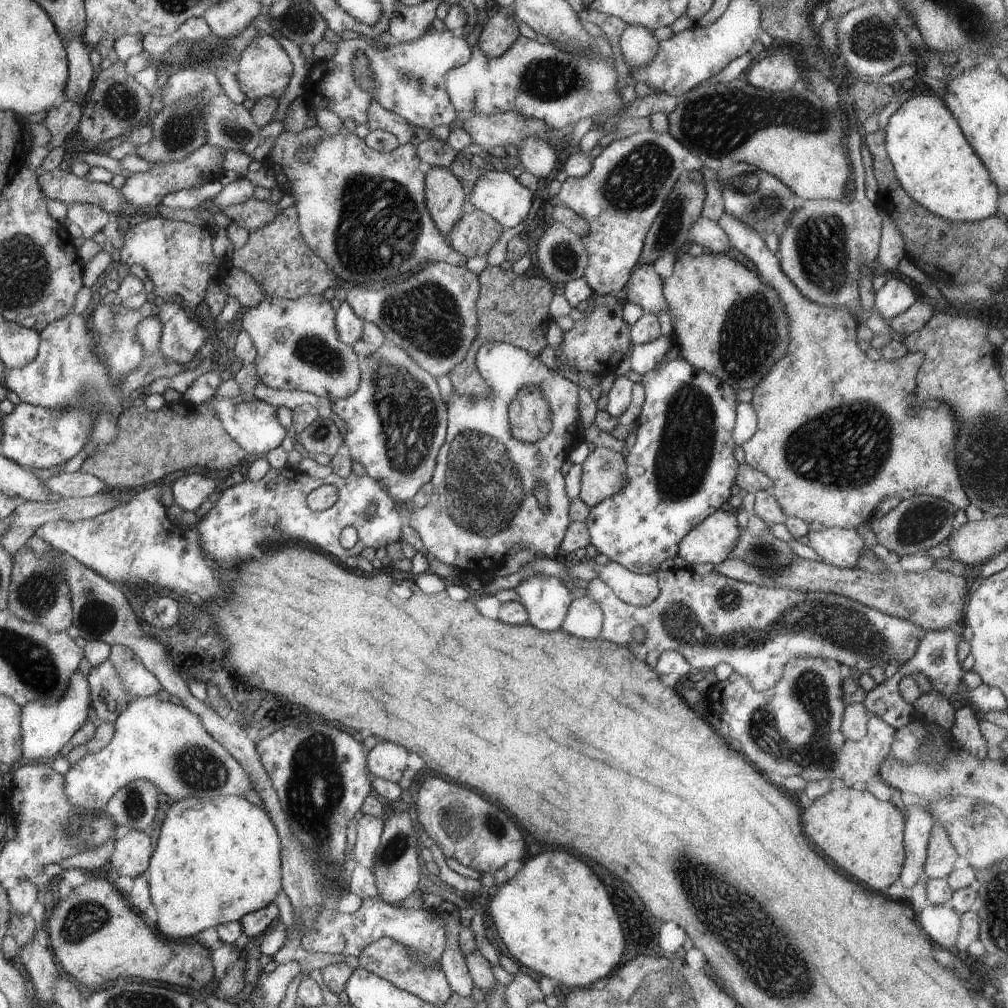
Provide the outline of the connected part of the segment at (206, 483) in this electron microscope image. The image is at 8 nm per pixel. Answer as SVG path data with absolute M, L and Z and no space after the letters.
M184 474L170 484L175 505L196 512L216 489L216 482L200 474Z

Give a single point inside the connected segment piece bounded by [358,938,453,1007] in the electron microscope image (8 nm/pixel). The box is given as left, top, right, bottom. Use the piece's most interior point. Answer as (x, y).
(385, 958)

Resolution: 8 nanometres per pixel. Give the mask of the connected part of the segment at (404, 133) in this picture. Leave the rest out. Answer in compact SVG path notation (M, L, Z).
M374 101L366 110L365 124L369 129L386 130L398 138L400 145L412 143L416 131L412 125L404 121L400 116L385 110L378 102Z

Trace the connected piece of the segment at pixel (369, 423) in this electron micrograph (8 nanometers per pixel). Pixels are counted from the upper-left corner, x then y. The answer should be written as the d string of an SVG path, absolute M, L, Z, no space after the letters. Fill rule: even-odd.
M382 344L378 347L376 352L367 355L368 356L362 357L361 362L362 390L354 392L352 396L348 396L347 398L333 400L331 407L333 412L346 424L347 432L344 436L344 444L349 448L351 459L362 464L366 470L366 475L370 476L373 480L380 482L388 494L390 494L390 497L399 505L412 500L418 493L418 490L433 478L437 457L442 446L445 444L447 436L447 404L442 402L438 380L430 374L427 374L404 350L401 350L398 346ZM374 408L378 408L378 412L380 412L380 416L382 416L382 422L374 422Z

